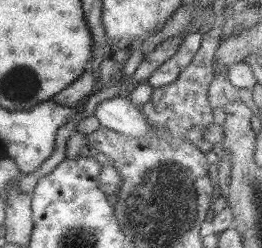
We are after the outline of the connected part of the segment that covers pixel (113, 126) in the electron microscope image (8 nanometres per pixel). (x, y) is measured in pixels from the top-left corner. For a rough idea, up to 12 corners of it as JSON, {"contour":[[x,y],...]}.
{"contour":[[125,94],[93,112],[100,126],[130,138],[152,129]]}

